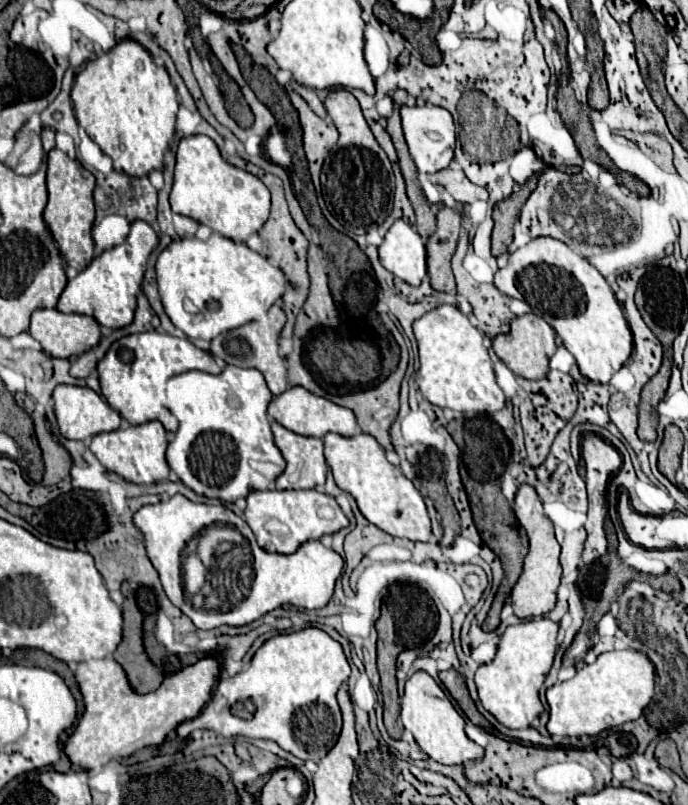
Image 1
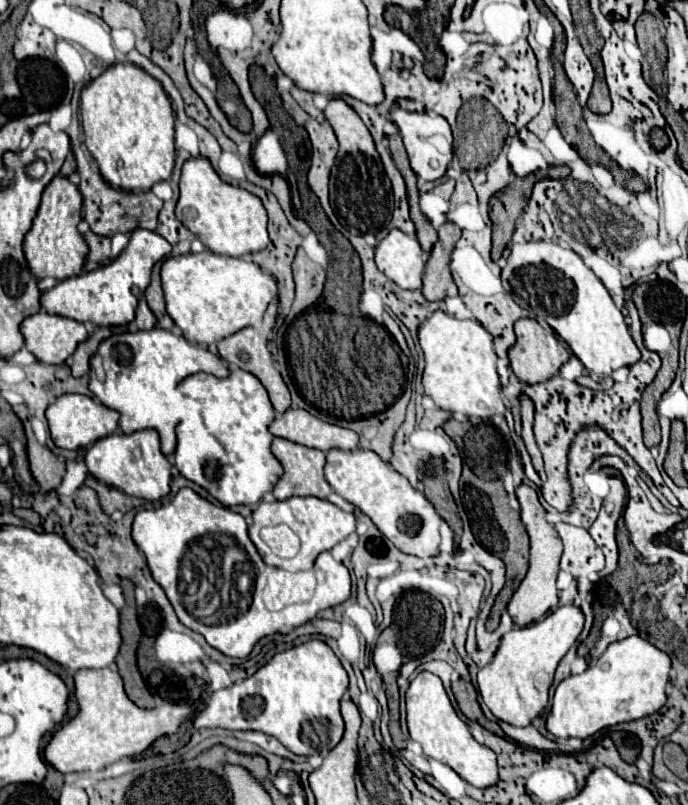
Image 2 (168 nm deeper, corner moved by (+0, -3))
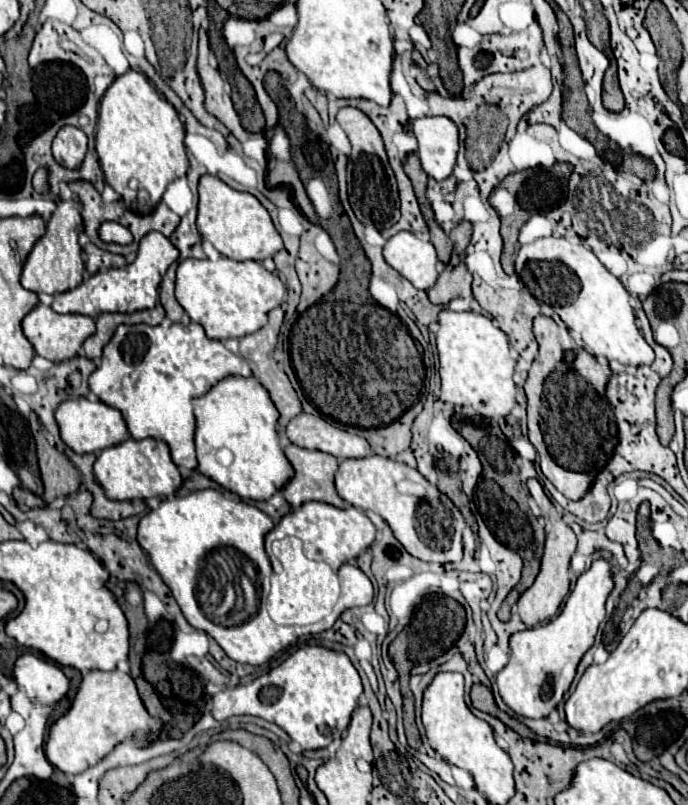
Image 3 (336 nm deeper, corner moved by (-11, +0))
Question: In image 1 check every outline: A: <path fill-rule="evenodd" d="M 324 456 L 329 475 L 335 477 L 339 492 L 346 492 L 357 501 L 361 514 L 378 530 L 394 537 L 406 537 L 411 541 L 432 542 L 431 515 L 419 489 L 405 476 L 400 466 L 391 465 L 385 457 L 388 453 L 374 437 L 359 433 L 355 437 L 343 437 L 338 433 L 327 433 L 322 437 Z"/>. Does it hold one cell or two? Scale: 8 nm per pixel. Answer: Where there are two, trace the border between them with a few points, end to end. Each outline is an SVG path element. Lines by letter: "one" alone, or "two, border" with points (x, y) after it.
A: one

